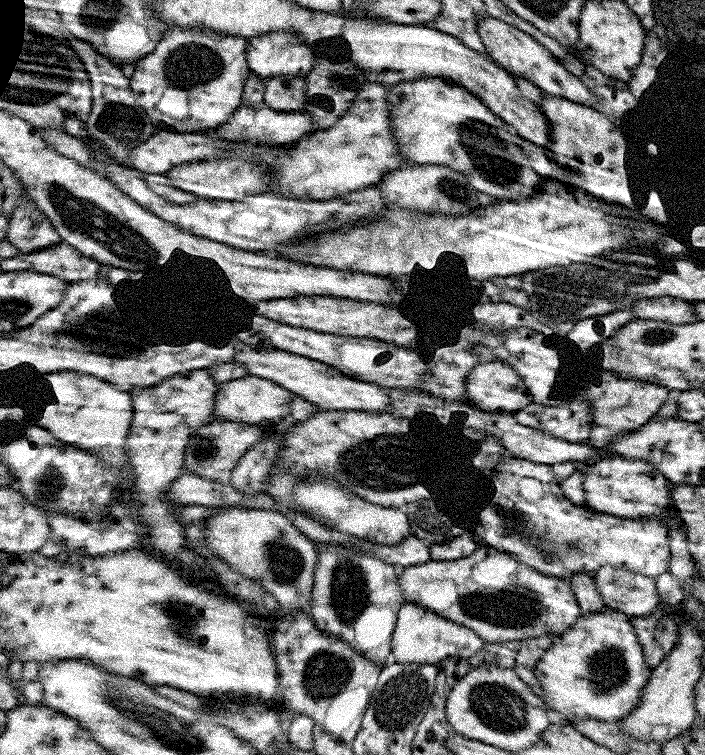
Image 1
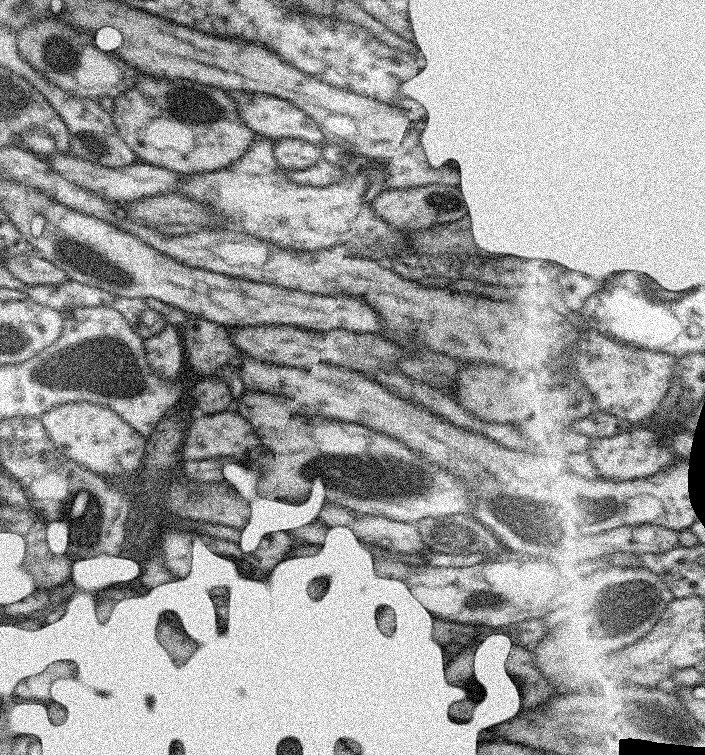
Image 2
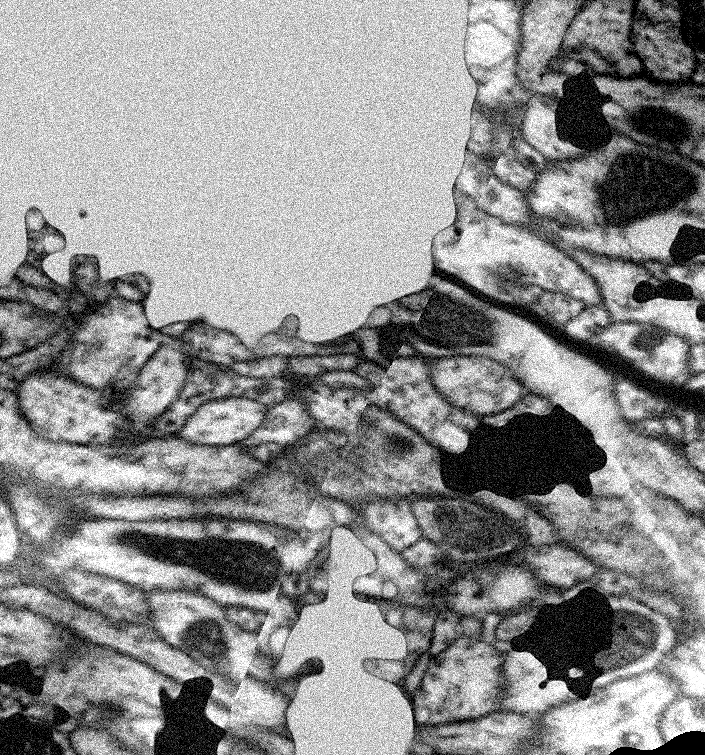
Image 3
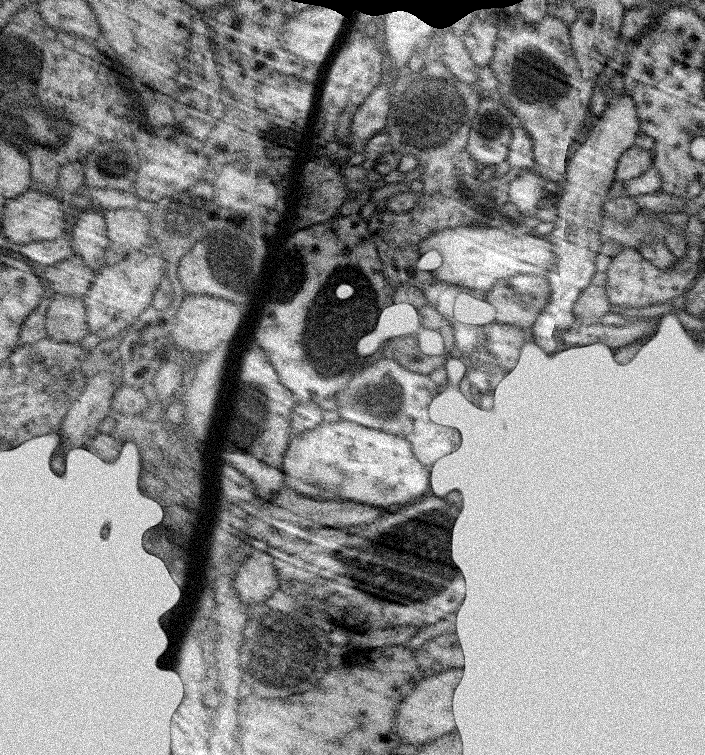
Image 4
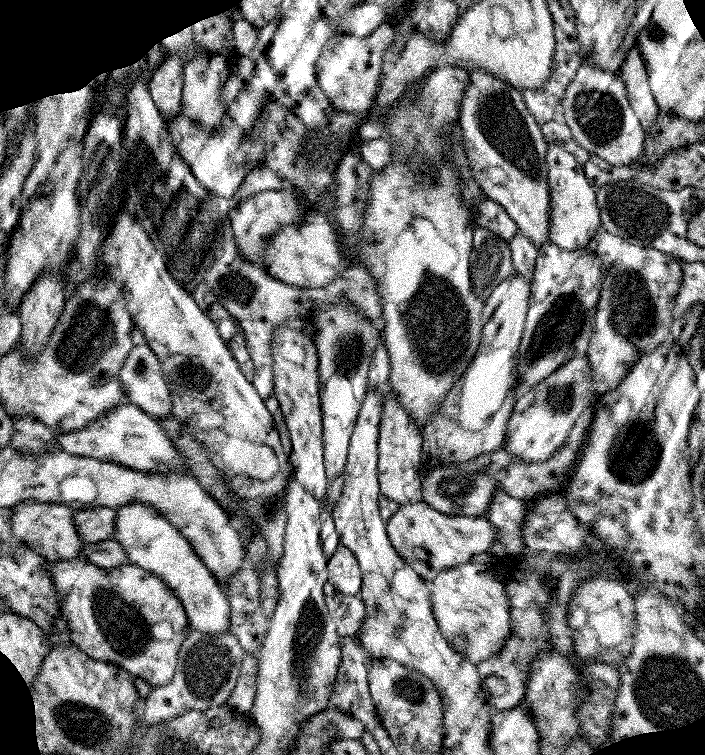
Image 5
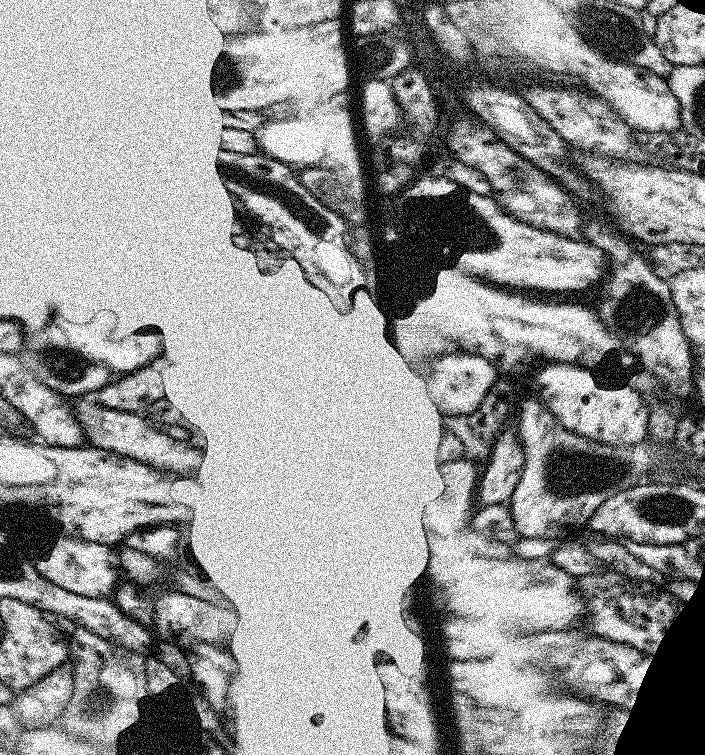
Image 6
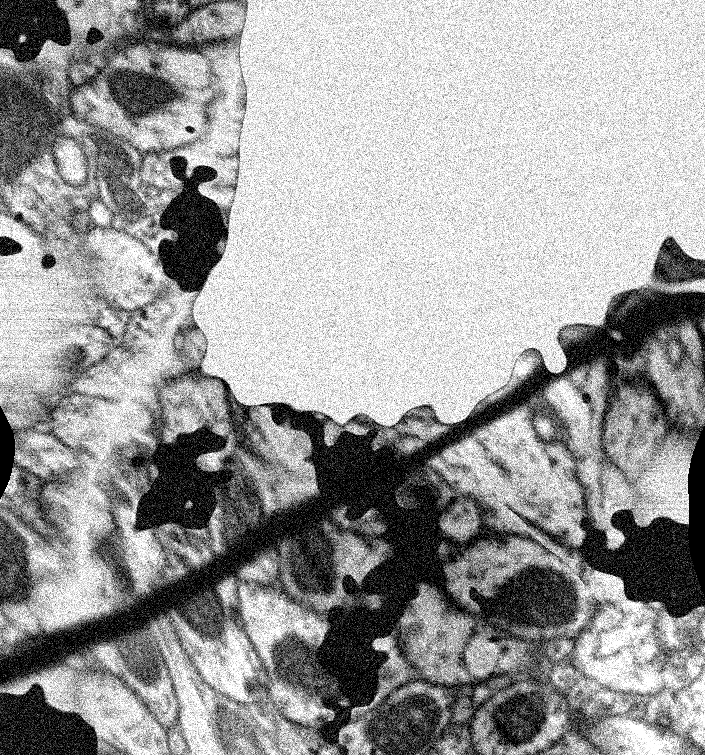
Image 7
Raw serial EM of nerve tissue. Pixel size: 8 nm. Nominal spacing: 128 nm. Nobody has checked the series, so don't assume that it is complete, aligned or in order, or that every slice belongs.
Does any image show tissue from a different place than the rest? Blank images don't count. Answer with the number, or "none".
4

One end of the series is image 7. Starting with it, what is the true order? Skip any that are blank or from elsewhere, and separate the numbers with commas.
7, 5, 1, 2, 6, 3

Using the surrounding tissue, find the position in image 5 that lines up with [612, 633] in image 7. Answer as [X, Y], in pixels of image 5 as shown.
[502, 32]

